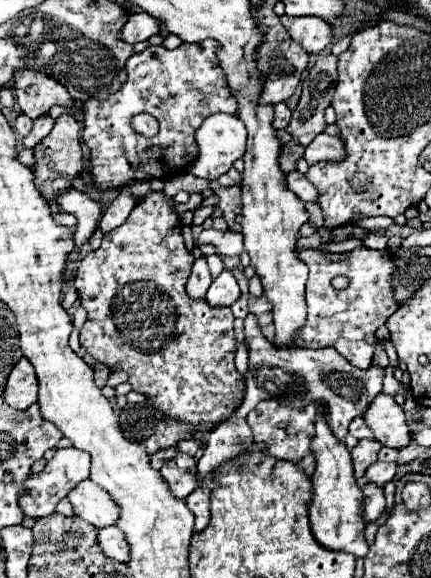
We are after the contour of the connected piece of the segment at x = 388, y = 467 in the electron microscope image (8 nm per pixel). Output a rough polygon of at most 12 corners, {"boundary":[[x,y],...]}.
{"boundary":[[374,463],[366,477],[384,485],[394,481],[398,463]]}

